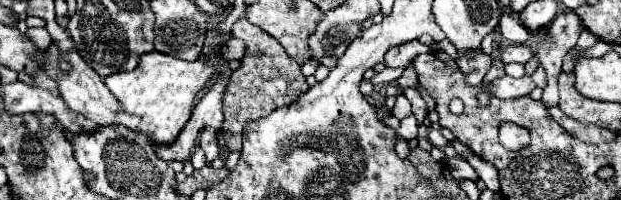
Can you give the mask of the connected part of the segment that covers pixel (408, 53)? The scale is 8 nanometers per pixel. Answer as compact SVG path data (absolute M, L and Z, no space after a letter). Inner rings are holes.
M409 41L409 43L401 43L397 47L391 47L385 55L385 65L387 67L407 67L419 53L427 53L429 47L425 47L419 41Z

